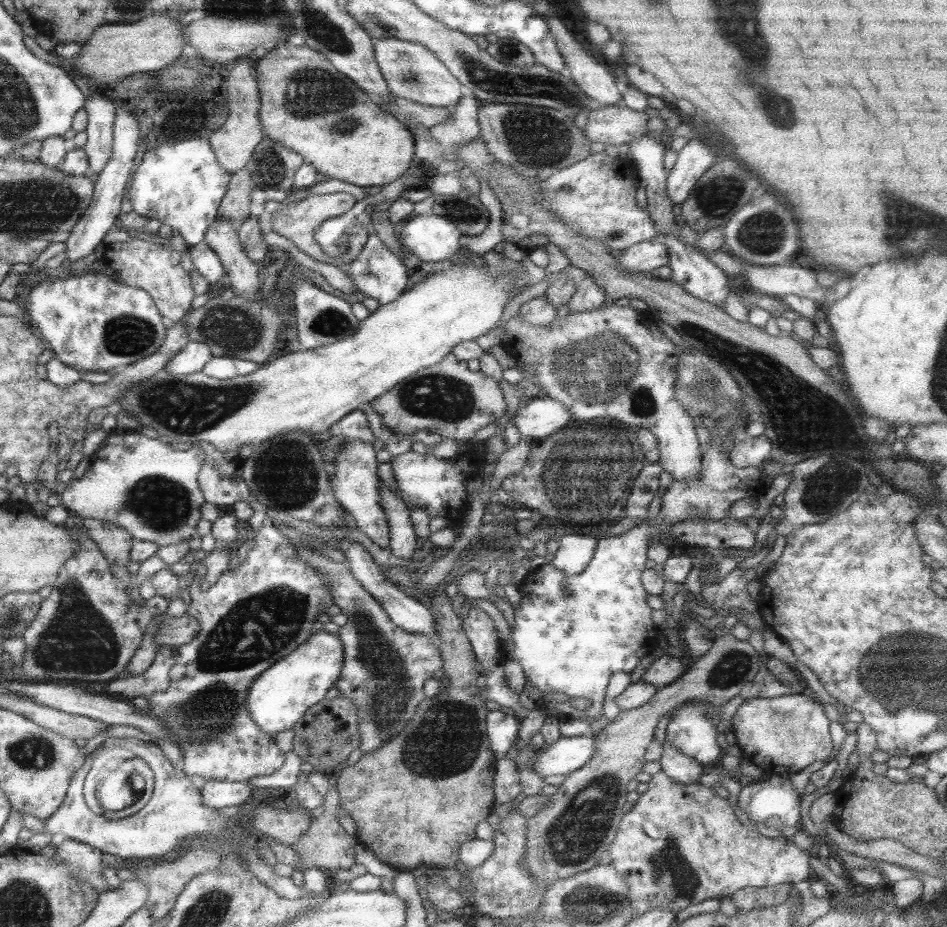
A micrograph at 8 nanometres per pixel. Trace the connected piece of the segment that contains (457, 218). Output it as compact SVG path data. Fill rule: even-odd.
M467 166L457 173L462 192L447 196L434 195L430 212L451 221L462 235L476 236L484 230L488 222L487 212L478 201L479 181Z

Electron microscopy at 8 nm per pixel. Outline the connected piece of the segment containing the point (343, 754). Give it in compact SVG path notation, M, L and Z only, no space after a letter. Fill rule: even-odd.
M336 696L332 700L319 700L293 724L293 752L301 763L310 764L313 771L329 772L345 764L351 751L360 746L357 727L357 708L351 700Z

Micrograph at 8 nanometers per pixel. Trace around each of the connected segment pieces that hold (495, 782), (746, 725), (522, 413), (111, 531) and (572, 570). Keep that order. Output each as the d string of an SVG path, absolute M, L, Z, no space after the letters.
M505 756L493 765L492 792L493 807L503 802L512 801L520 792L518 770L514 760Z
M801 692L775 698L749 699L743 701L731 715L733 715L731 719L732 732L729 734L731 741L739 747L744 759L757 765L769 775L788 776L809 766L815 760L822 760L826 763L825 759L835 753L827 729L830 721L823 706L817 700L803 696Z
M538 396L517 408L507 422L515 427L520 438L543 439L563 428L569 422L569 418L573 416L559 402Z
M84 519L82 525L85 527L87 536L107 559L109 568L111 564L126 568L131 543L127 531L123 531L113 523L97 519Z
M559 532L561 536L557 536L557 550L552 554L553 559L548 563L557 570L573 576L581 572L595 551L597 538L595 534L593 538L590 536L575 536L575 534L567 534L567 532Z

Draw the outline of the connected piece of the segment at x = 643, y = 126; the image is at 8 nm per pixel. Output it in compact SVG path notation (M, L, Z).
M604 105L586 115L583 135L589 142L625 147L627 142L646 134L648 115L623 106Z

